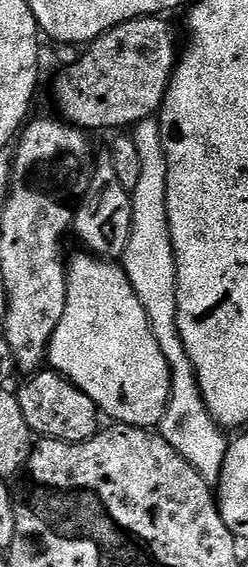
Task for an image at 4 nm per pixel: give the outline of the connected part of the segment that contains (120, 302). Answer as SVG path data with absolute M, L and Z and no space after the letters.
M93 254L85 255L76 257L74 261L71 259L68 264L66 274L66 309L64 310L64 318L60 320L60 326L56 328L56 334L50 343L50 351L48 353L49 367L57 372L59 376L67 377L70 383L76 385L77 388L84 390L105 415L107 412L111 416L111 421L120 424L130 424L134 428L157 429L161 425L166 408L170 405L170 367L168 362L164 358L161 346L156 342L148 314L132 286L130 276L126 272L125 267L110 258L99 258Z

